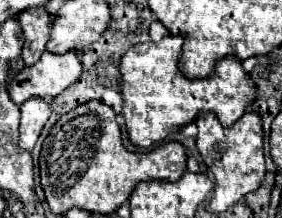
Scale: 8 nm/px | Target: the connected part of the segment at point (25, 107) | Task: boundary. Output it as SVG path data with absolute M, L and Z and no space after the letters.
M30 99L26 103L20 105L22 111L22 119L20 119L20 139L18 145L26 151L32 151L34 143L40 137L40 131L44 127L44 123L50 117L50 105L46 101L38 101L38 99Z

